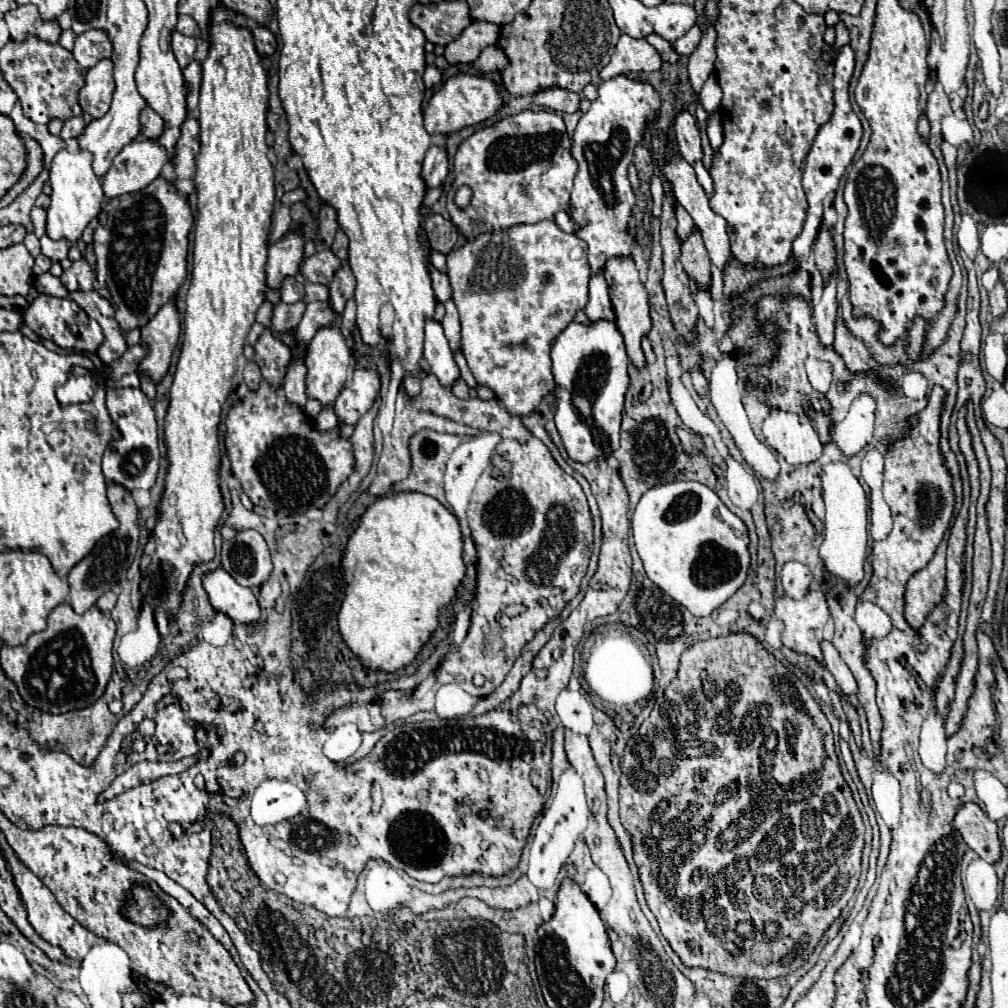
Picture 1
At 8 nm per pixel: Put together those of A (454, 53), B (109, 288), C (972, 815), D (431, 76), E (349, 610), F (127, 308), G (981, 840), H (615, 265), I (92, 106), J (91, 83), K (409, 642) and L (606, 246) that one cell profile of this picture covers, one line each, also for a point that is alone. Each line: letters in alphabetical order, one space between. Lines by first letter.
A
B F
C G
D
E K
H
I J
L

